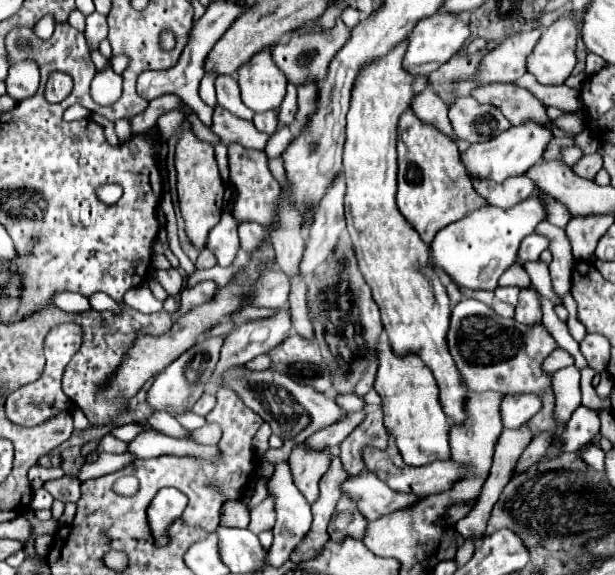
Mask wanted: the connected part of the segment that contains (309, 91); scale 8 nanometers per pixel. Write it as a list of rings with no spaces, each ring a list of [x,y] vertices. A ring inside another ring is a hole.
[[[306,82],[304,86],[298,86],[298,126],[302,128],[306,124],[306,120],[310,118],[310,114],[314,112],[314,102],[316,102],[316,94],[318,94],[318,86],[314,82]]]

